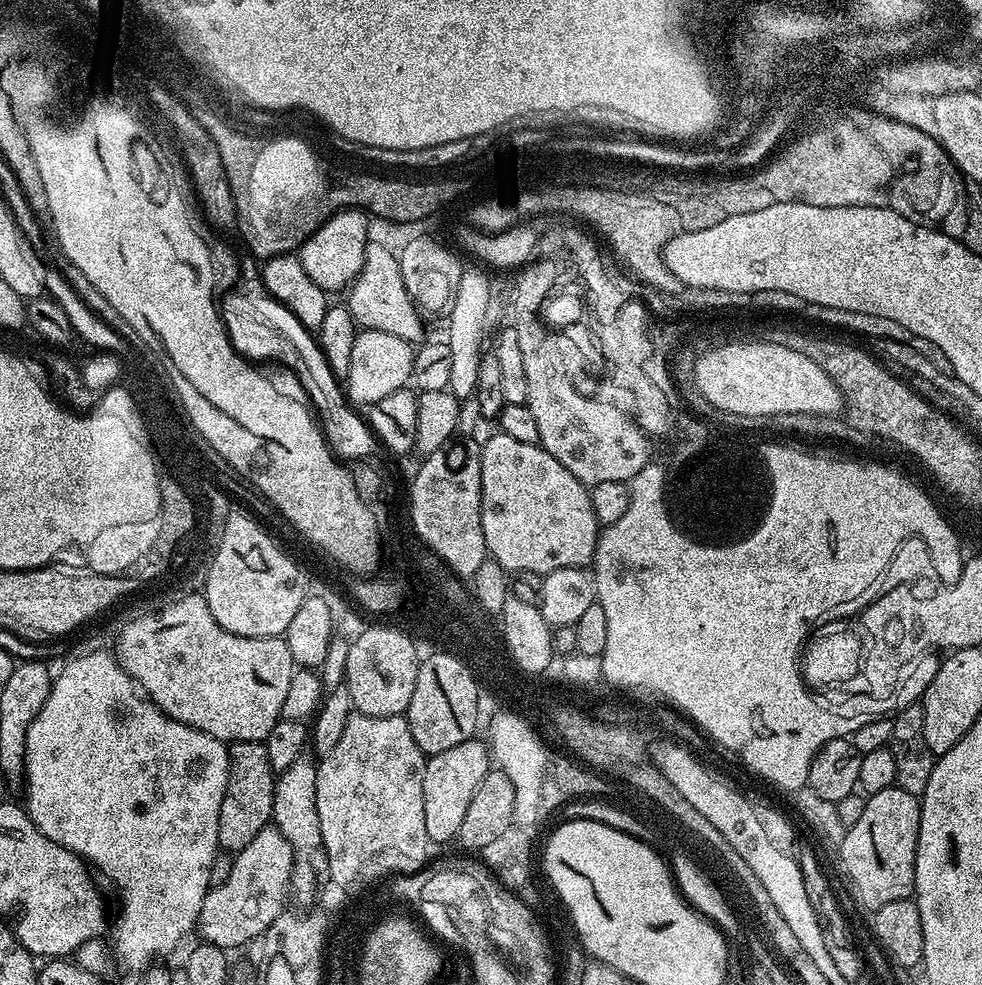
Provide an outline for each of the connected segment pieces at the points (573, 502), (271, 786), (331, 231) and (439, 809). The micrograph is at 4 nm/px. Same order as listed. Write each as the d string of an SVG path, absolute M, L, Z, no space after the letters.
M503 434L495 435L490 437L488 441L485 439L480 450L480 457L482 458L482 506L480 507L480 517L482 518L482 534L488 547L488 556L499 562L505 572L509 574L515 574L515 572L543 574L554 570L562 570L563 568L584 568L591 565L592 556L596 553L596 539L602 531L602 525L597 522L594 514L591 491L578 478L574 478L574 474L570 474L570 470L566 470L566 466L562 466L562 462L558 462L558 458L551 456L539 444L518 442L518 438L510 438Z
M238 740L228 750L228 781L226 794L222 798L222 810L218 814L218 842L220 848L229 854L242 851L263 830L269 827L274 806L274 792L277 773L270 766L270 754L266 754L266 746L259 740Z
M346 208L334 214L324 224L318 226L303 245L298 249L302 270L310 274L310 279L329 294L343 293L362 270L366 258L366 246L370 243L368 236L369 217L361 209Z
M473 738L466 742L458 742L451 750L442 750L442 754L427 757L422 778L422 806L426 810L426 834L441 846L455 841L458 826L462 826L462 817L470 806L470 798L474 798L474 790L478 790L478 782L486 778L490 770L490 749L483 739Z

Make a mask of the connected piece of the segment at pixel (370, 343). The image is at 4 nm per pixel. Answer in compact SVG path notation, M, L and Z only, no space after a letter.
M369 328L357 331L354 350L350 353L350 370L346 377L347 399L356 406L370 406L394 394L394 390L409 387L415 357L413 345L395 334Z

